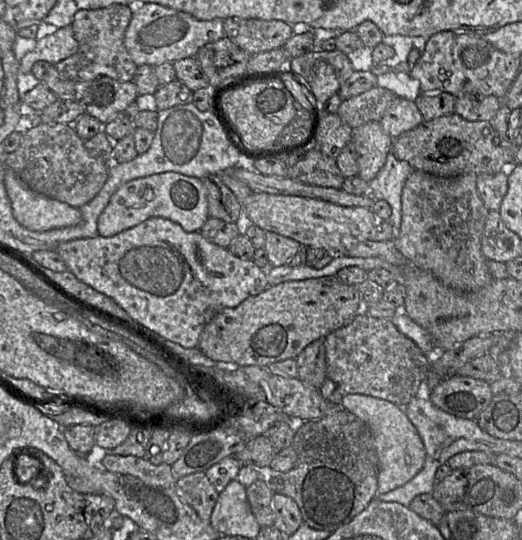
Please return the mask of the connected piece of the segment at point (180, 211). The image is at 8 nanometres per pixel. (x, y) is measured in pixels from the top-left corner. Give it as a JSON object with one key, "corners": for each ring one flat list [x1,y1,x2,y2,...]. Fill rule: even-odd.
{"corners":[[164,172,130,180,111,196,97,221,98,234,112,237,150,217,163,217,179,224,186,232,199,231,209,218,206,190,200,178]]}

